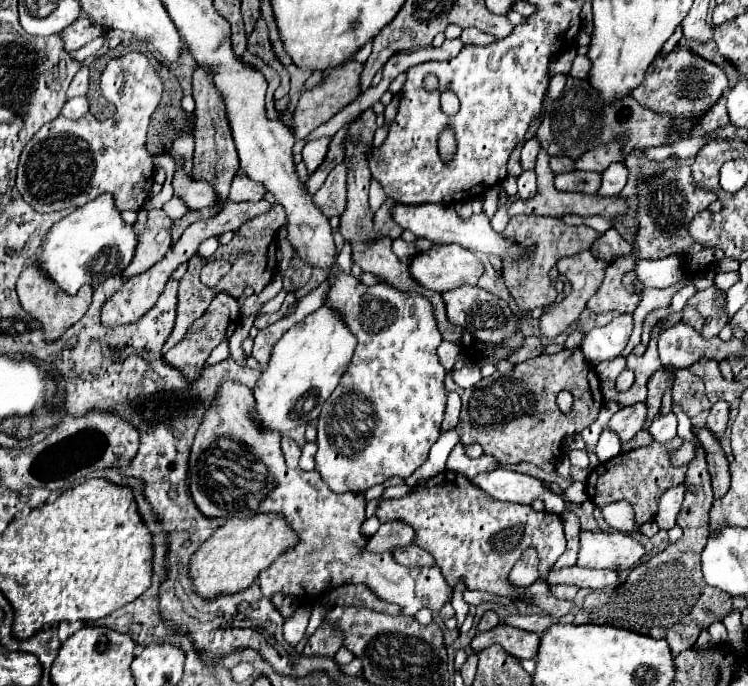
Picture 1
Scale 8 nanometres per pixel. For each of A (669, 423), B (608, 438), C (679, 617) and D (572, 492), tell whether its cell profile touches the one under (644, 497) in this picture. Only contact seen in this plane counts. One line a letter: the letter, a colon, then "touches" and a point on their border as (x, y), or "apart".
A: touches (665, 442)
B: touches (611, 458)
C: touches (685, 474)
D: touches (586, 490)

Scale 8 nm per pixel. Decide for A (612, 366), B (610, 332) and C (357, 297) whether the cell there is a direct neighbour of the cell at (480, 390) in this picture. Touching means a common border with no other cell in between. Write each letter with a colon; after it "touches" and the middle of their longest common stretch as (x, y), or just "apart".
A: touches (596, 372)
B: touches (585, 356)
C: touches (444, 383)

